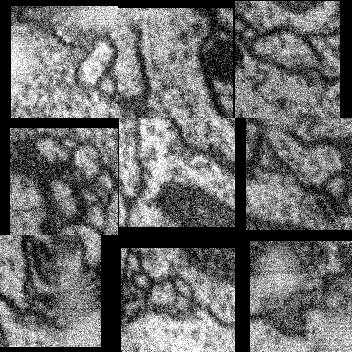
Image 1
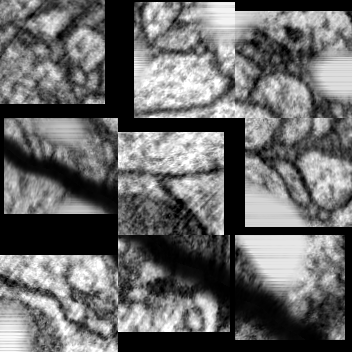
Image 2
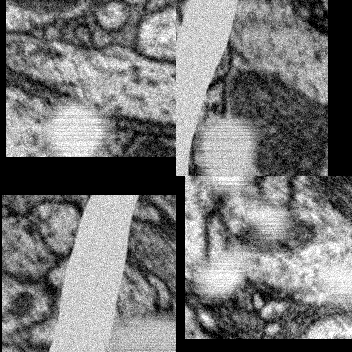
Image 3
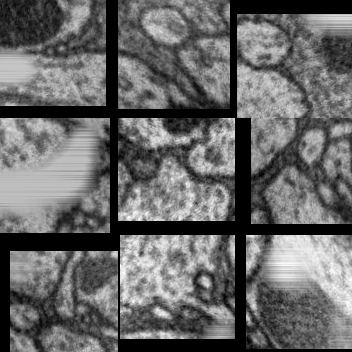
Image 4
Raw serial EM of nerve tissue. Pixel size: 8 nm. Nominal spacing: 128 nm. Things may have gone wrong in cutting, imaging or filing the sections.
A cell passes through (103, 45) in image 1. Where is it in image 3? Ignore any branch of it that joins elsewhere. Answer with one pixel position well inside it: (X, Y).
(111, 17)

